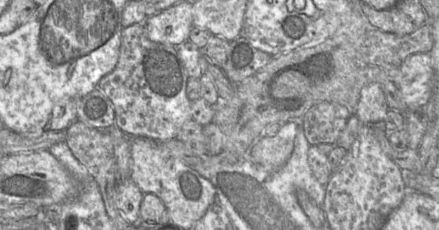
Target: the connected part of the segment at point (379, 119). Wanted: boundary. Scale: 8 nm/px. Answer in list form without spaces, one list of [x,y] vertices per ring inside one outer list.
[[[371,83],[361,89],[354,114],[363,125],[383,125],[389,109],[380,85]]]

